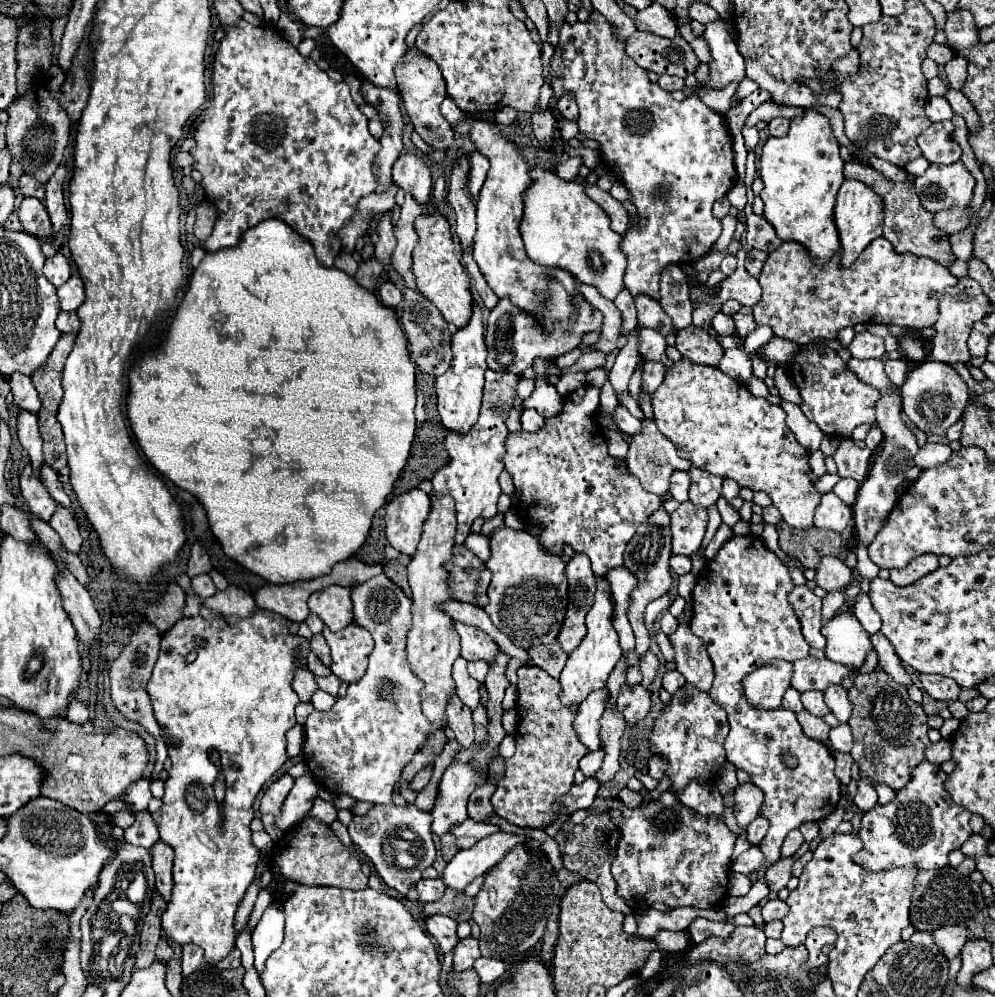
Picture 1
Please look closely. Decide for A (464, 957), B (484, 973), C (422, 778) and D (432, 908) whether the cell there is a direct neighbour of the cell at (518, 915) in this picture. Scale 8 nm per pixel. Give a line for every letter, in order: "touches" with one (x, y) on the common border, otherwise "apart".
A: touches (479, 948)
B: touches (495, 958)
C: apart
D: touches (473, 908)

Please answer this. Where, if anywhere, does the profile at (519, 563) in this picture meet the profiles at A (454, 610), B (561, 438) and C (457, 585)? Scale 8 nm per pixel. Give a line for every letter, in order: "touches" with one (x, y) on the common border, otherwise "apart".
A: touches (502, 632)
B: touches (545, 549)
C: touches (488, 585)

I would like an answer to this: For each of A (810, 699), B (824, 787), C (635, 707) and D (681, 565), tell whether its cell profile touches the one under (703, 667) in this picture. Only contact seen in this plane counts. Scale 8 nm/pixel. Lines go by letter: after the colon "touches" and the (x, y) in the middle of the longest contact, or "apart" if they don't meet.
A: apart
B: touches (705, 652)
C: apart
D: apart

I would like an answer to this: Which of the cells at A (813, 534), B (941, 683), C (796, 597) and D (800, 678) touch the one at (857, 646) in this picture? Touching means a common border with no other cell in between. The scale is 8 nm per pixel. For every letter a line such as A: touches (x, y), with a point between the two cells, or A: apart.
A: apart
B: apart
C: touches (823, 636)
D: touches (841, 663)

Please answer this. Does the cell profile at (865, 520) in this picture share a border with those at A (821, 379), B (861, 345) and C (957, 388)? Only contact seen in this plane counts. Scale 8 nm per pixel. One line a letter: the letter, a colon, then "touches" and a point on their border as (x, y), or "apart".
A: touches (875, 408)
B: apart
C: touches (901, 402)

